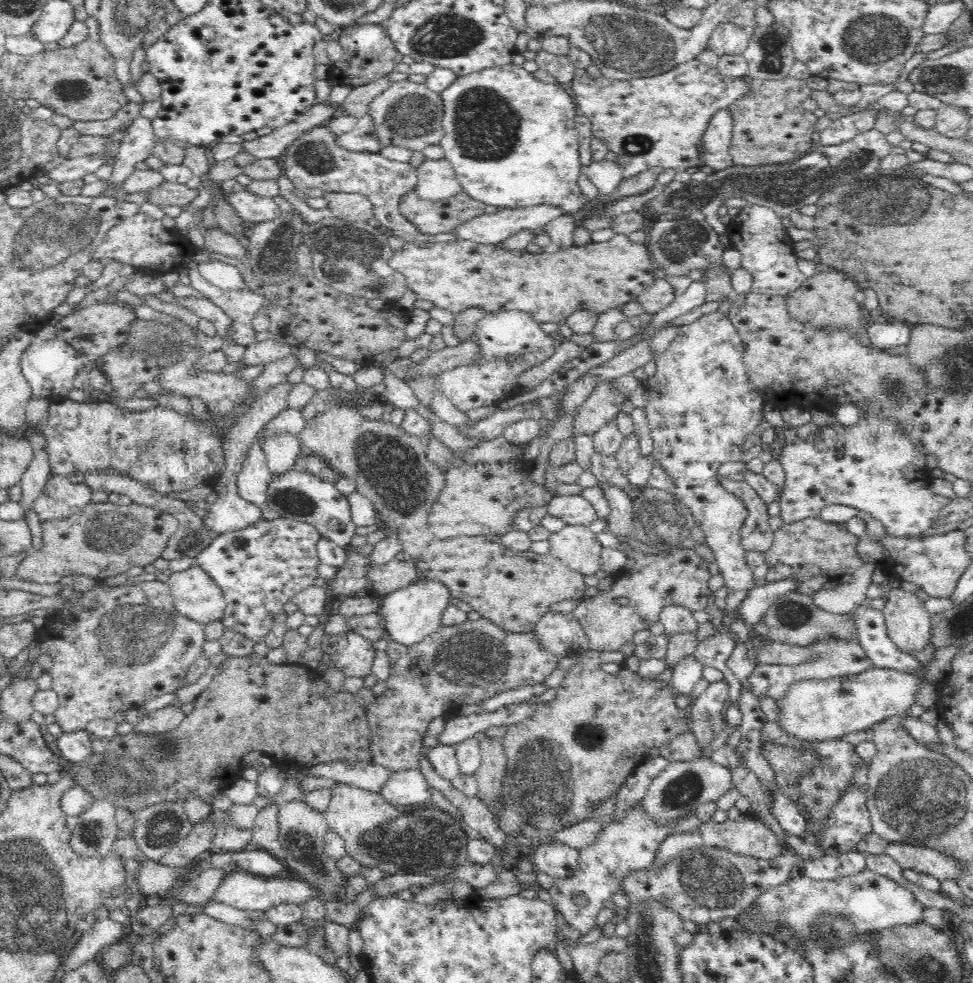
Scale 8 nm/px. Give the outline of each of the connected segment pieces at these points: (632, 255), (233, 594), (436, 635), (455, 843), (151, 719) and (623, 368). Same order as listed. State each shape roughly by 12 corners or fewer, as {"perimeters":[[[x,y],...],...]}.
{"perimeters":[[[626,234],[533,254],[407,243],[388,265],[453,315],[562,324],[657,278]],[[262,519],[197,559],[224,628],[264,640],[319,577],[312,524]],[[486,618],[386,647],[373,762],[418,769],[429,722],[560,657]],[[337,783],[324,814],[345,854],[388,875],[450,874],[461,820],[405,815]],[[168,706],[150,712],[133,732],[144,737],[175,731],[185,716]],[[650,339],[592,368],[604,380],[633,373],[655,358]]]}

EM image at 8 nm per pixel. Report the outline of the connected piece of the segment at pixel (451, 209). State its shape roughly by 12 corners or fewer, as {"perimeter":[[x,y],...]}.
{"perimeter":[[411,191],[399,210],[420,234],[452,232],[478,214],[500,209],[464,193],[422,201]]}

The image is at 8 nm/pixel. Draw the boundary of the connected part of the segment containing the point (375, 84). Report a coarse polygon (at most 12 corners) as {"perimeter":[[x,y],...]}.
{"perimeter":[[384,76],[351,87],[337,114],[359,120],[369,114],[370,101],[390,86]]}

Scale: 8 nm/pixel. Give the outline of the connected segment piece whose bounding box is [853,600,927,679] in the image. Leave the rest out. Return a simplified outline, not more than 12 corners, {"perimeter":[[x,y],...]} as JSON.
{"perimeter":[[880,610],[853,612],[857,640],[873,667],[925,679],[920,660],[900,653]]}

